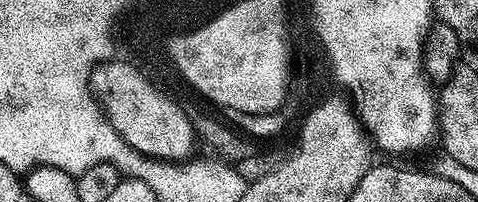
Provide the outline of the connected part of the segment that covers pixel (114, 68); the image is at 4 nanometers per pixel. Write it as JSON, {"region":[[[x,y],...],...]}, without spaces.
{"region":[[[109,61],[95,65],[90,72],[88,89],[93,94],[95,102],[102,107],[102,113],[112,124],[114,131],[132,148],[136,148],[150,158],[163,160],[186,160],[191,157],[190,149],[194,146],[194,126],[190,123],[191,115],[185,110],[174,107],[167,91],[158,90],[151,82],[144,80],[142,73],[134,67],[133,61]]]}

